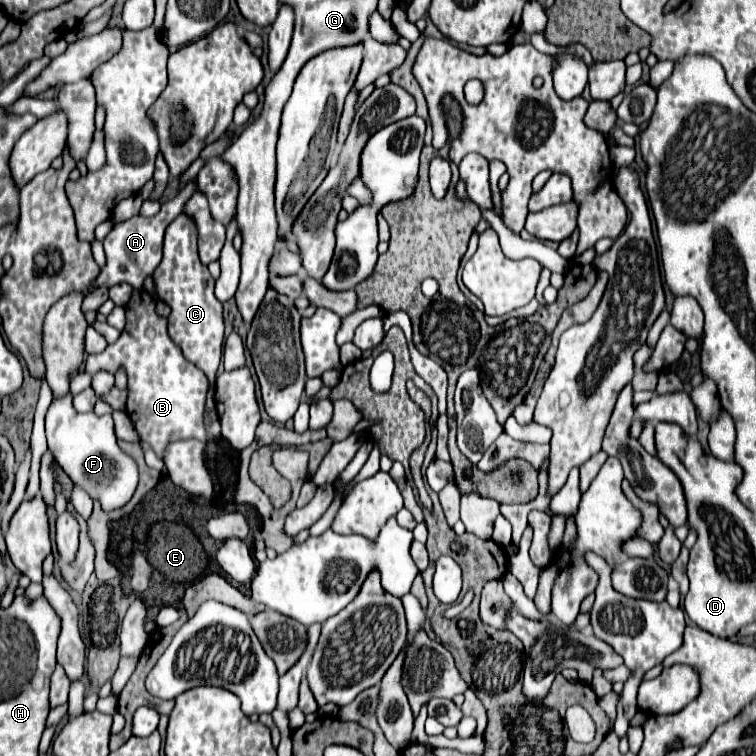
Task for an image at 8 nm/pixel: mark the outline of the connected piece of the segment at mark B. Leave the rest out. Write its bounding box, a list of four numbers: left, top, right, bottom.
[86,290,208,456]

